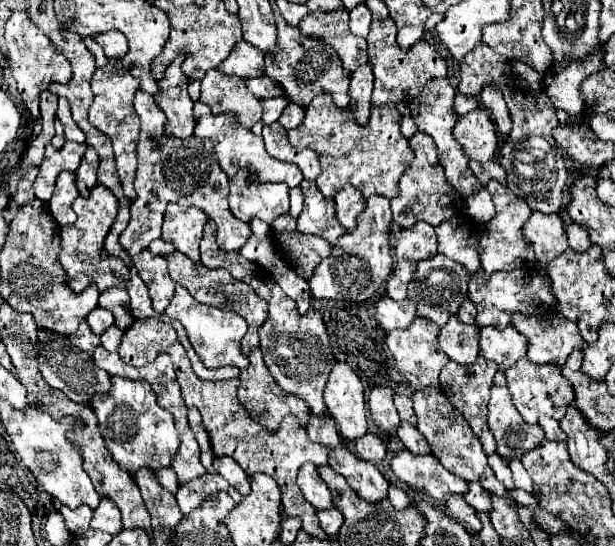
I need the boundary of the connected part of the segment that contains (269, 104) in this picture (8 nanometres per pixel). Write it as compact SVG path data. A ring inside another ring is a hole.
M287 97L263 99L263 117L261 117L261 121L263 121L265 125L271 125L271 123L275 123L275 121L279 119L281 111L287 107L287 103L289 103L289 99L287 99Z

